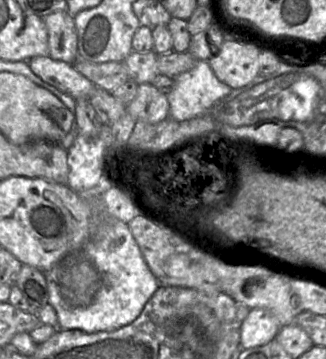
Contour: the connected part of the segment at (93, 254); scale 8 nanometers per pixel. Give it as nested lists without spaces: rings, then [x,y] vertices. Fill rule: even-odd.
[[[104,184],[77,192],[91,207],[94,218],[92,236],[81,249],[65,255],[49,270],[43,272],[48,288],[48,304],[55,310],[57,327],[62,330],[95,333],[114,331],[129,325],[140,315],[148,300],[159,288],[159,281],[148,268],[128,224],[108,213],[103,201],[103,192]]]

